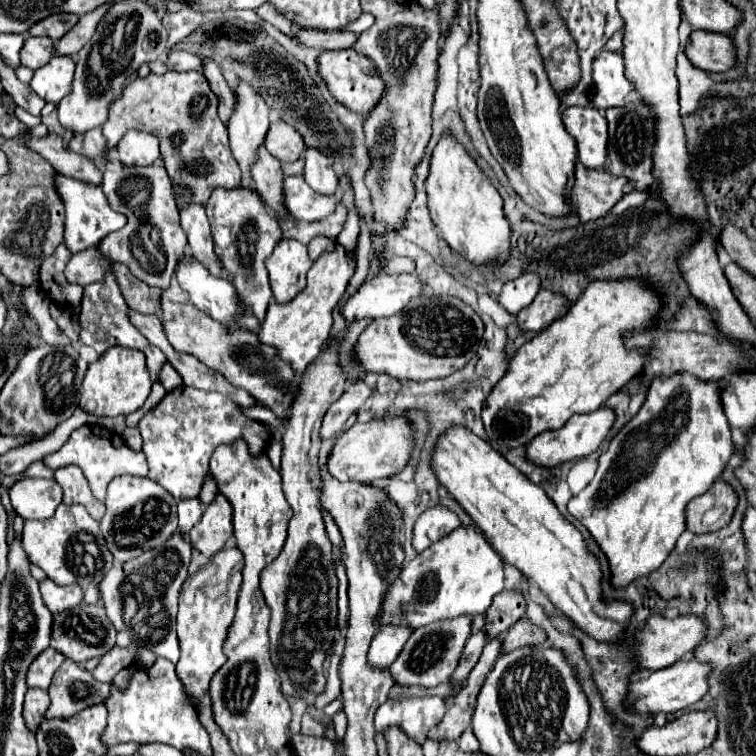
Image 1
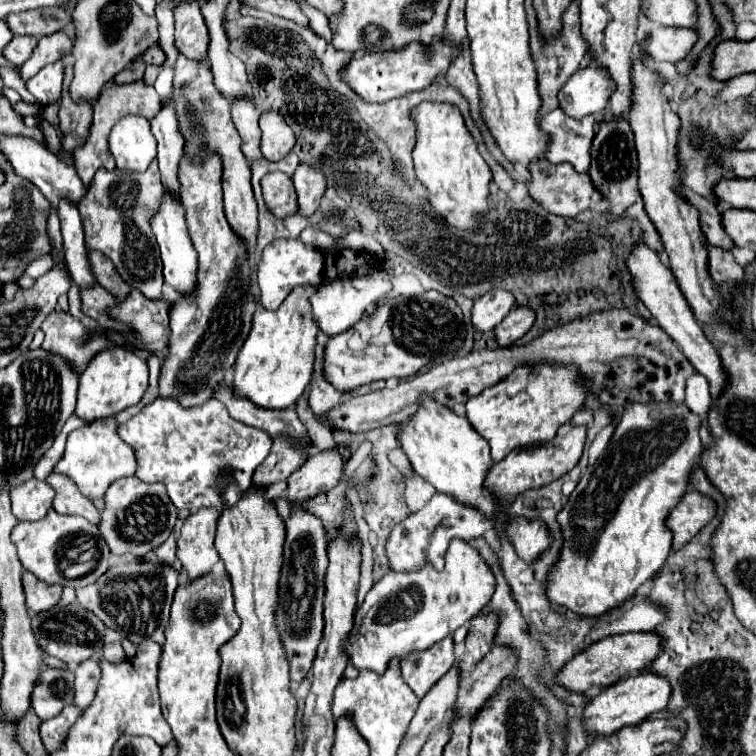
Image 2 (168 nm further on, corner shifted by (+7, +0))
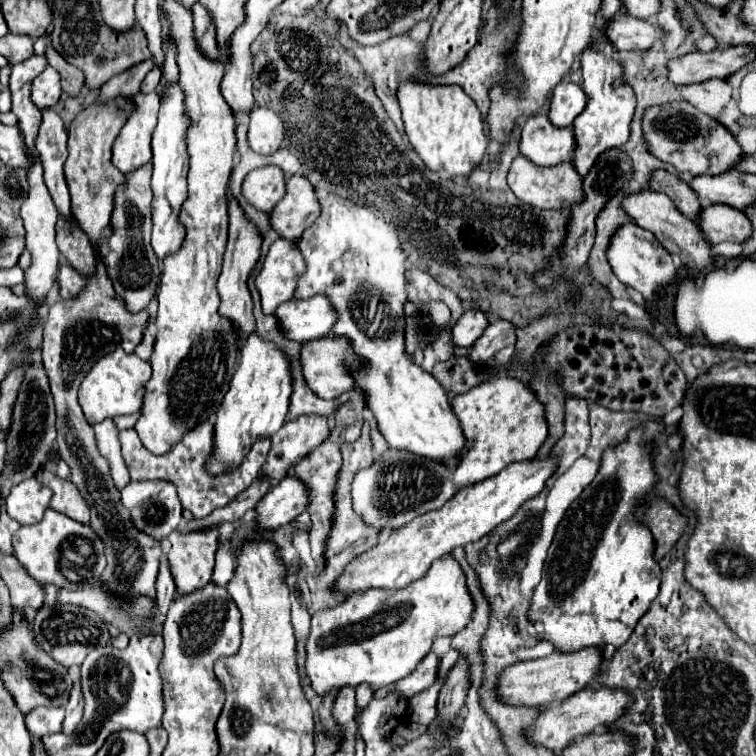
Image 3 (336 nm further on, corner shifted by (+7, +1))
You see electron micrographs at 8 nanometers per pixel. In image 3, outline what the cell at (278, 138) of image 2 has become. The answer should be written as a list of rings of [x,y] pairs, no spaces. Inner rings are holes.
[[[254,108],[248,124],[248,144],[258,154],[272,154],[284,140],[284,124],[270,108]]]

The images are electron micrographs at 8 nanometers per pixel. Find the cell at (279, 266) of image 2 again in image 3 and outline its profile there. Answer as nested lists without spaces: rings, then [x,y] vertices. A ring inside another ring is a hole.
[[[278,238],[270,246],[262,270],[254,278],[254,284],[260,292],[264,314],[274,314],[274,310],[282,302],[292,300],[296,284],[304,270],[306,262],[302,254],[296,250],[294,242]]]

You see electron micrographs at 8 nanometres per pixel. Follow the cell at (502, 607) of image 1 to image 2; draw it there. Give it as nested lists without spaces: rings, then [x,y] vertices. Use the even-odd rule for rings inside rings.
[[[476,615],[476,619],[470,621],[470,631],[466,637],[466,651],[460,655],[456,665],[460,667],[462,673],[468,673],[494,645],[496,637],[496,627],[498,627],[500,615]]]

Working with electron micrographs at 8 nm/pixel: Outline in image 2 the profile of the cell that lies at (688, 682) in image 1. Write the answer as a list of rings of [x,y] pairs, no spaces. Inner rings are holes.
[[[642,671],[638,675],[630,675],[626,679],[620,679],[618,683],[606,687],[598,697],[590,699],[584,711],[584,725],[588,731],[596,735],[612,735],[620,731],[622,727],[642,723],[648,715],[658,713],[668,707],[668,699],[672,697],[672,685],[668,679],[656,673]]]

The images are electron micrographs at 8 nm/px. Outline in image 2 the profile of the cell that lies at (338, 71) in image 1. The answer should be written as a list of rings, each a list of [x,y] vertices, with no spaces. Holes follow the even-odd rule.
[[[446,39],[434,41],[430,49],[422,49],[418,43],[410,43],[402,51],[364,53],[360,57],[352,57],[340,75],[348,83],[348,87],[366,103],[386,103],[390,99],[404,97],[412,91],[430,87],[436,75],[448,71],[448,65],[456,53],[458,49],[454,49]]]

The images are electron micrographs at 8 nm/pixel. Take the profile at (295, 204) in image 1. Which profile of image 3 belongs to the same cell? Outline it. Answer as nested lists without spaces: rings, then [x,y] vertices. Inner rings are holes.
[[[278,166],[252,170],[242,182],[244,198],[260,212],[270,212],[284,196],[284,174]]]

